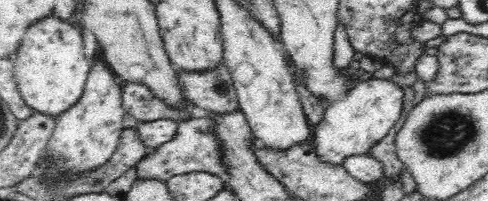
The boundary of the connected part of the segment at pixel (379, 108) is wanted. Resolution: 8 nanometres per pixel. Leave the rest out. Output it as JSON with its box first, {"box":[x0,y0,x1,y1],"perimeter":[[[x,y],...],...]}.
{"box":[312,79,402,165],"perimeter":[[[371,79],[354,83],[344,95],[329,102],[322,120],[312,126],[312,153],[325,164],[341,165],[349,156],[369,154],[370,148],[390,134],[401,118],[402,89],[389,80]]]}

